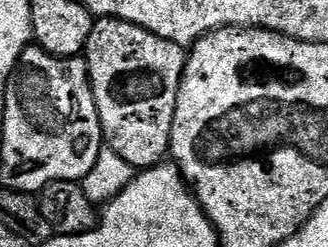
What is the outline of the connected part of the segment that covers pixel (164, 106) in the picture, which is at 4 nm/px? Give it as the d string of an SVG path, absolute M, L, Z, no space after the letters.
M98 18L88 36L84 51L86 69L90 71L90 87L100 116L102 137L109 149L116 151L135 168L159 165L170 153L172 120L176 112L176 96L184 76L187 51L172 40L164 40L144 28L119 18Z

